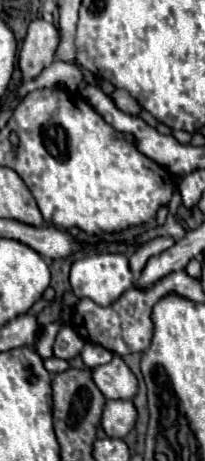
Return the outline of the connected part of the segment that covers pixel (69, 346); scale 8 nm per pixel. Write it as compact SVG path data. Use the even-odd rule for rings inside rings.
M64 326L54 342L54 356L62 360L72 360L84 348L84 340L70 326Z

